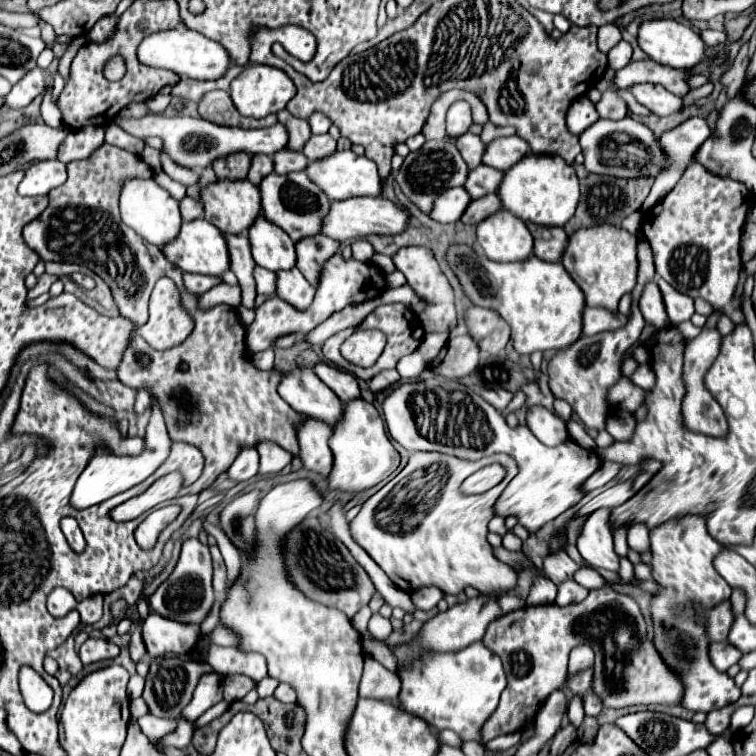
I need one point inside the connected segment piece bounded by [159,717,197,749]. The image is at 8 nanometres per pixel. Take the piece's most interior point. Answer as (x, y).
(183, 735)

